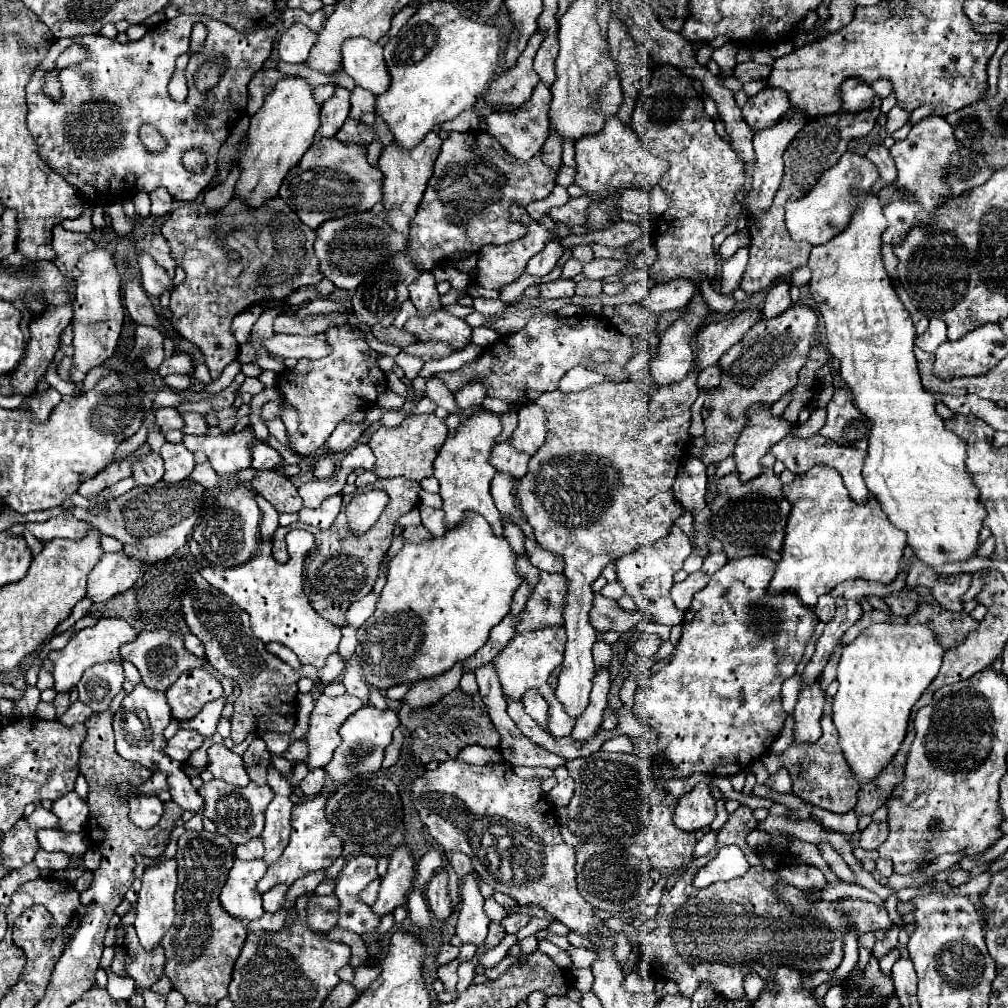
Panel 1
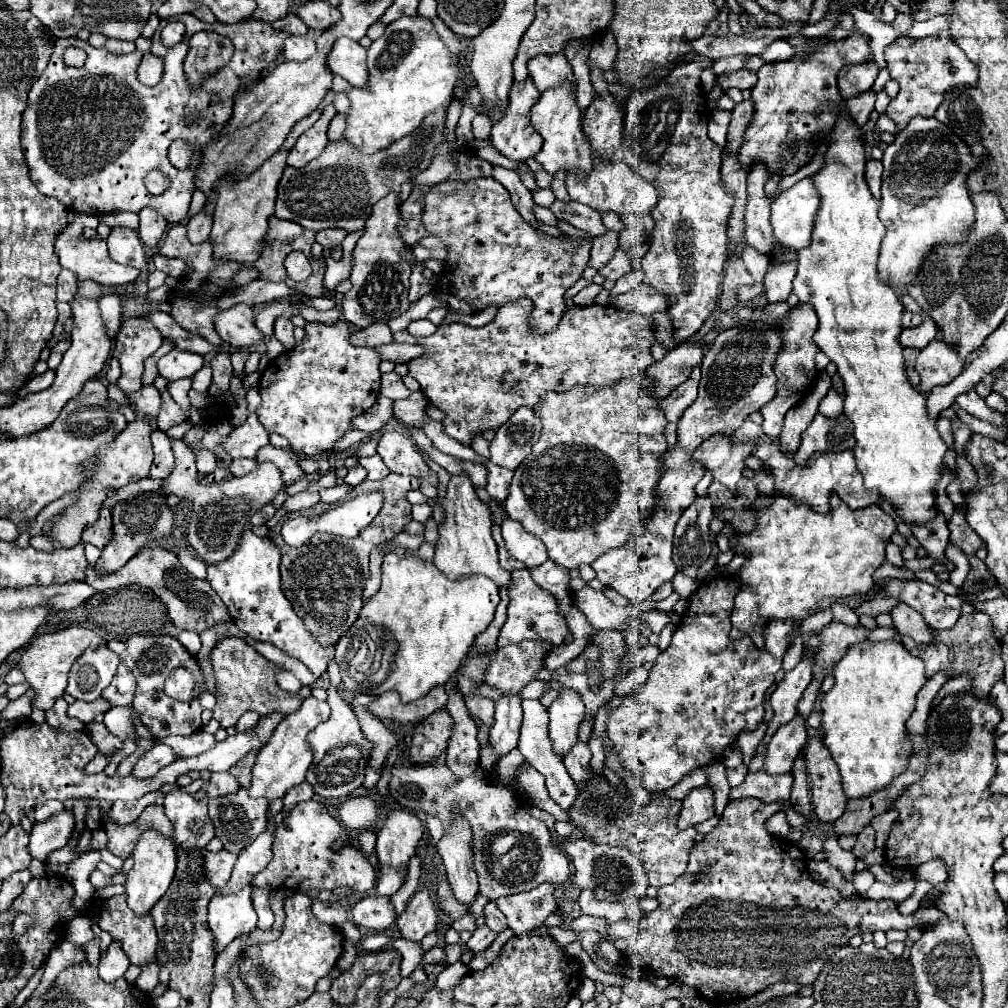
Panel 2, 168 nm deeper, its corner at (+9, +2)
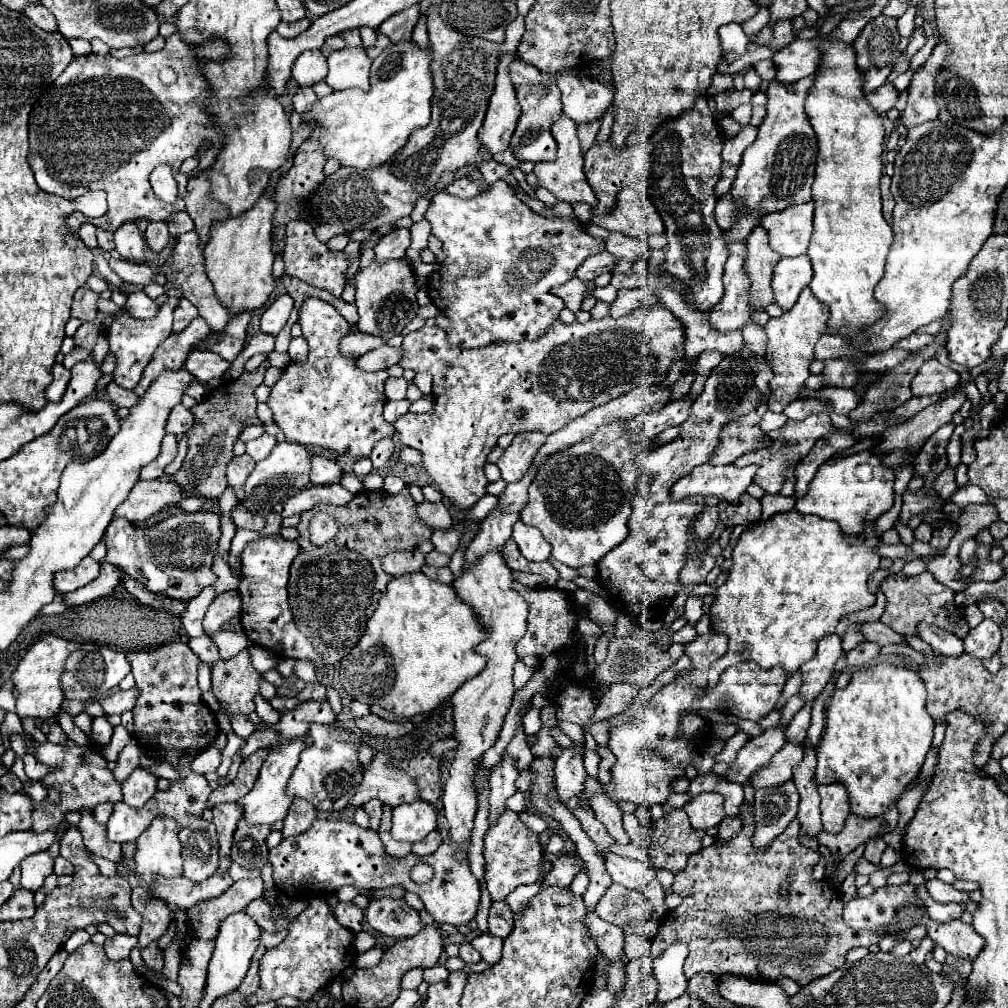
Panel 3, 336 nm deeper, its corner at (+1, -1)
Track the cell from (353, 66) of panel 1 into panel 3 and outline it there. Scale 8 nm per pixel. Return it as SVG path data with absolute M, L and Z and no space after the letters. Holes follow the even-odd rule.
M364 48L336 50L328 56L328 76L324 80L332 90L370 90L370 64L372 60L366 56Z

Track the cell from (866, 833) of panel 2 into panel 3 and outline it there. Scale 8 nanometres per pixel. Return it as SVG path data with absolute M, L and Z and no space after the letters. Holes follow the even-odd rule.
M872 840L872 842L866 844L864 858L866 858L870 864L880 864L880 856L882 856L884 850L886 850L886 842L884 842L884 840Z

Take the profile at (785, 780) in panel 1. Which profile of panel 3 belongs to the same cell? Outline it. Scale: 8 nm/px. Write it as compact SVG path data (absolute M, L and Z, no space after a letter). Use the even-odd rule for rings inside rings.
M792 780L770 790L758 790L754 798L754 848L768 848L794 820L796 808L798 792Z

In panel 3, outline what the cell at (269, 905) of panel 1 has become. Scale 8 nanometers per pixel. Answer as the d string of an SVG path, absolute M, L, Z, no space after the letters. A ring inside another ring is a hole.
M258 898L254 900L246 910L244 910L248 916L252 916L252 920L266 932L274 932L276 926L272 922L272 908L270 904L264 900L264 898Z

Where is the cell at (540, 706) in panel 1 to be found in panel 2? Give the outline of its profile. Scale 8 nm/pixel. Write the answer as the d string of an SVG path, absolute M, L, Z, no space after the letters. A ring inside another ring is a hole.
M524 699L522 701L522 709L524 709L524 721L522 721L522 727L520 727L520 741L518 741L518 751L524 755L524 759L536 769L540 771L544 777L546 777L546 789L550 793L550 797L562 807L562 809L568 809L578 791L576 791L576 785L572 781L572 777L568 775L566 767L562 765L562 757L558 757L550 745L550 737L548 737L548 709L536 701L536 699Z

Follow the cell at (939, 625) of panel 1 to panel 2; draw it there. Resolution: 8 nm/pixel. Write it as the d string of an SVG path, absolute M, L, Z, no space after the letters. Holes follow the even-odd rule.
M970 613L962 615L952 629L932 629L932 645L922 645L912 639L902 639L904 647L920 657L926 663L926 675L932 677L942 669L950 669L950 675L958 675L962 671L970 671L974 683L968 687L972 693L984 697L990 693L992 685L1004 675L1004 661L1000 657L1000 643L992 635L992 619L986 613Z

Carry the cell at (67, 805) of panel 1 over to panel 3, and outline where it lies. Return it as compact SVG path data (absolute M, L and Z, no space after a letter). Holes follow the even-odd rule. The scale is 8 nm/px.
M38 852L22 860L22 878L20 878L20 888L26 888L30 892L38 892L44 884L44 878L52 874L54 858L48 852Z

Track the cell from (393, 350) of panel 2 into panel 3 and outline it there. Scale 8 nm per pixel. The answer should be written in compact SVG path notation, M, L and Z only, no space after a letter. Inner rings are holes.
M384 344L382 348L370 350L364 356L360 356L356 360L358 368L366 370L366 372L378 372L378 370L386 370L392 364L398 364L402 358L402 348L392 348L388 344Z

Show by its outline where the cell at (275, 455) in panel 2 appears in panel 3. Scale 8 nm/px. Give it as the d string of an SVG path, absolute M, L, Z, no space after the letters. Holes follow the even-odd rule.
M322 456L312 458L312 472L310 472L312 484L332 484L338 482L340 476L342 476L342 468L334 460Z

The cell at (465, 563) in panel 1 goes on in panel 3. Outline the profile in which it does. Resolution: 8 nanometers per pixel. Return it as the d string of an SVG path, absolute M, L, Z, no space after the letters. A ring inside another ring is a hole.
M422 572L404 574L390 580L378 608L368 620L366 634L346 660L340 662L340 682L350 698L368 706L380 704L396 716L426 714L444 704L466 680L486 668L486 656L476 652L482 640L486 640L486 634L478 626L474 610L458 600L454 588L430 580Z

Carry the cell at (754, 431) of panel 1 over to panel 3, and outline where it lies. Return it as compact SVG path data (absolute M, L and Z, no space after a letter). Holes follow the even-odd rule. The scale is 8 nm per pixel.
M700 464L672 486L672 500L684 500L690 496L716 496L718 500L738 504L740 494L744 494L752 484L754 472L756 466L730 468Z

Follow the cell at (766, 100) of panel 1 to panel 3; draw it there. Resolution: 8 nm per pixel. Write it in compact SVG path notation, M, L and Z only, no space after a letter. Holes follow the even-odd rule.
M746 126L736 138L732 138L724 144L724 150L722 150L722 158L724 158L722 176L720 176L718 188L716 188L718 198L722 198L726 192L730 192L730 186L732 186L732 182L736 178L736 172L738 172L738 166L742 162L742 152L754 142L754 136L756 136L756 130L752 126Z

